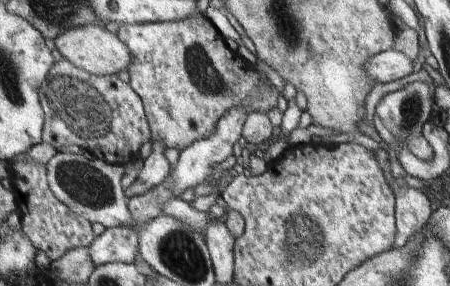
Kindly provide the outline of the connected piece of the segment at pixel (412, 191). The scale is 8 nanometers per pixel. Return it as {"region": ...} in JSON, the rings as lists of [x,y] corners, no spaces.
{"region":[[[395,179],[391,188],[395,193],[394,249],[404,247],[412,235],[420,233],[428,225],[433,211],[425,195],[426,190],[409,187],[403,181]]]}

